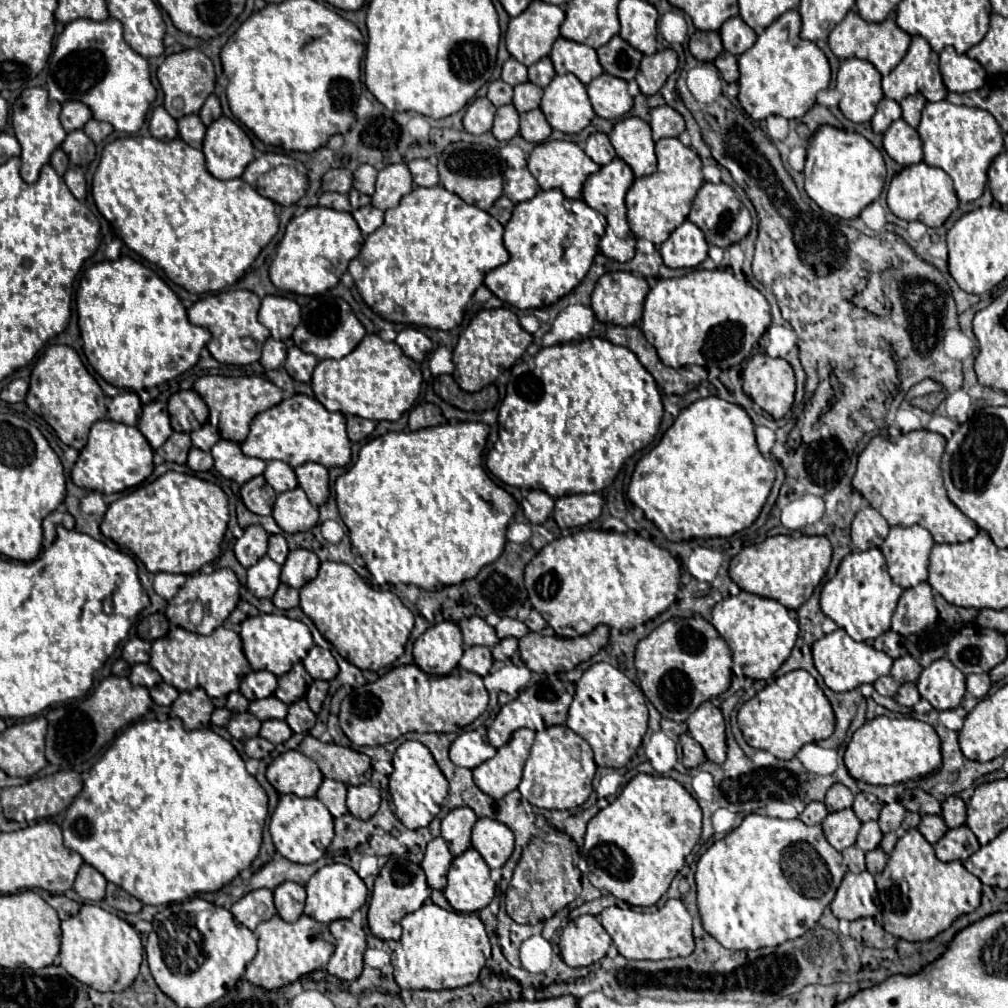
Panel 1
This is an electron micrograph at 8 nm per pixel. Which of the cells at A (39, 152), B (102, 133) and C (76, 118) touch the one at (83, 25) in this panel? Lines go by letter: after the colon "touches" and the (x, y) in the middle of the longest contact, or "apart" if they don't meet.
A: touches (50, 97)
B: touches (106, 122)
C: touches (81, 102)

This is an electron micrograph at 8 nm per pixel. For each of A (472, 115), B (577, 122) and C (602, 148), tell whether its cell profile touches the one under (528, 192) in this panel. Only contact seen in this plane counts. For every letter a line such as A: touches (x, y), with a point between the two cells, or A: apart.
A: apart
B: apart
C: apart

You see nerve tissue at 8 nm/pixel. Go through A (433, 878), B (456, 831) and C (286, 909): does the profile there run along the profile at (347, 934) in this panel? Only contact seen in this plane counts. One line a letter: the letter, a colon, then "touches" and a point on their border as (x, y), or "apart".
A: apart
B: apart
C: apart

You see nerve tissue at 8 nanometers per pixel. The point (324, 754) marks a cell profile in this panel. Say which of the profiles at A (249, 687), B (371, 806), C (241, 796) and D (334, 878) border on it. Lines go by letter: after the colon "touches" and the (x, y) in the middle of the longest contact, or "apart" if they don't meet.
A: apart
B: touches (359, 784)
C: apart
D: apart

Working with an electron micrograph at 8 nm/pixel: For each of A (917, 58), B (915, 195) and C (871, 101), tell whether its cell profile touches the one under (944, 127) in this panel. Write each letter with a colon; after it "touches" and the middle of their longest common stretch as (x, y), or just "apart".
A: touches (937, 100)
B: touches (946, 174)
C: apart

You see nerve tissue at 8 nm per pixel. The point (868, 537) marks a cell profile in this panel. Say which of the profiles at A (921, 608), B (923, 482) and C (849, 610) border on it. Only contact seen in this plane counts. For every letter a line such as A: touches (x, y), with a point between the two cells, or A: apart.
A: apart
B: touches (880, 514)
C: touches (868, 549)

